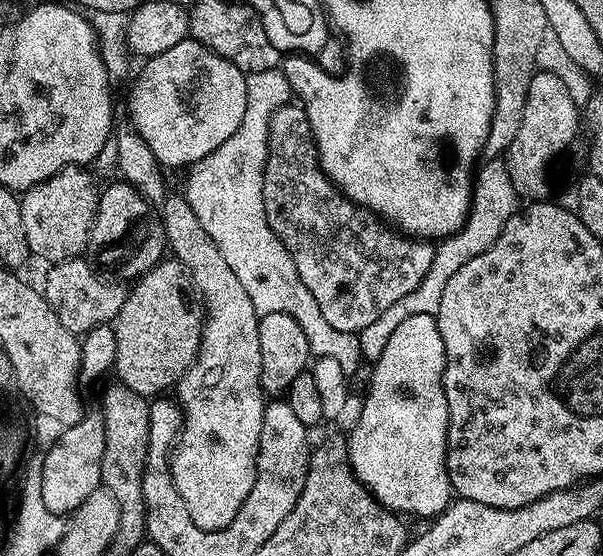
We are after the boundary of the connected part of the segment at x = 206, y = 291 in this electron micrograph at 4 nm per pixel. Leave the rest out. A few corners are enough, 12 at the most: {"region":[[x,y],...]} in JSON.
{"region":[[131,124],[118,173],[160,205],[206,316],[174,386],[170,468],[190,519],[226,527],[256,482],[260,317]]}

